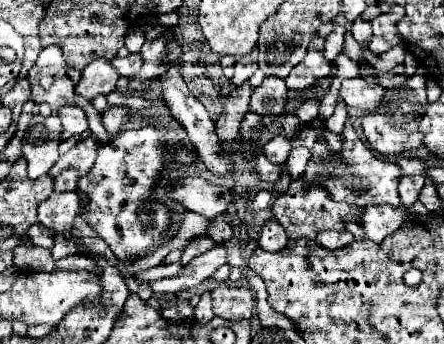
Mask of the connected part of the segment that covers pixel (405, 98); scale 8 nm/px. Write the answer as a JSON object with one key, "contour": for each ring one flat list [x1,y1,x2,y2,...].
{"contour":[[418,74,410,76,406,80,406,84,402,84,400,88,386,90,386,96,382,96,382,104,378,106,378,112,366,114,362,118,362,130,364,130,368,144,384,156,392,156,392,154,398,156,398,154,410,152,414,148,420,148,422,134,418,130,418,120,422,120,426,108,428,108,426,80]]}

